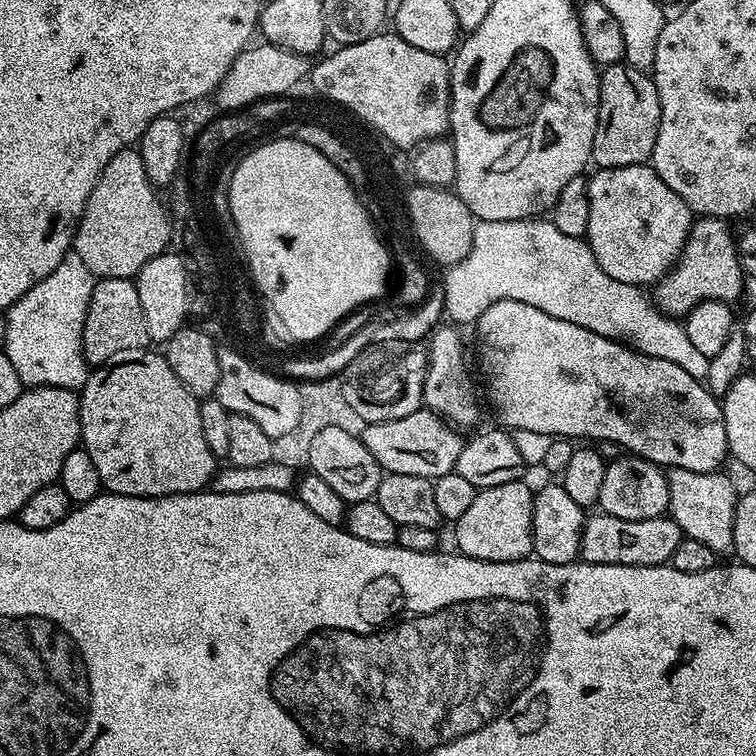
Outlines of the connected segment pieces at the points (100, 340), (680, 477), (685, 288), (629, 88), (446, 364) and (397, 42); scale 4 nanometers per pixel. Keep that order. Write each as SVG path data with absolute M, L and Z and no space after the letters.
M122 278L97 279L94 294L90 294L90 306L86 310L86 322L82 330L84 359L89 365L99 366L122 350L142 348L148 343L146 318L142 318L142 302L138 302L135 283Z
M681 467L667 471L669 515L681 533L696 542L705 543L718 554L729 553L733 544L733 520L738 491L721 471L700 472Z
M700 218L693 223L684 249L676 257L664 277L654 285L654 303L667 316L687 317L699 304L707 300L736 302L744 292L744 267L736 253L737 237L720 218Z
M626 62L607 65L600 72L598 126L594 134L591 163L596 168L648 164L658 138L660 103L656 83L649 73L634 70Z
M440 326L433 331L426 344L428 369L424 383L424 407L436 412L457 429L475 429L480 408L476 405L476 388L472 385L472 376L468 373L468 360L464 357L464 344L460 341L461 329L456 326Z
M382 30L366 42L345 44L332 51L336 52L325 60L315 61L310 72L310 81L328 99L325 101L347 109L373 133L407 150L449 131L452 69L441 53L418 50L392 30Z

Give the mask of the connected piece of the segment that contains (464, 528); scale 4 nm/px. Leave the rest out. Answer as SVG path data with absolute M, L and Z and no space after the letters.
M523 479L514 482L506 482L502 486L490 486L477 491L474 503L462 518L454 522L456 528L456 544L463 555L475 560L485 560L486 562L514 562L525 559L532 552L532 497L533 489L524 485Z

